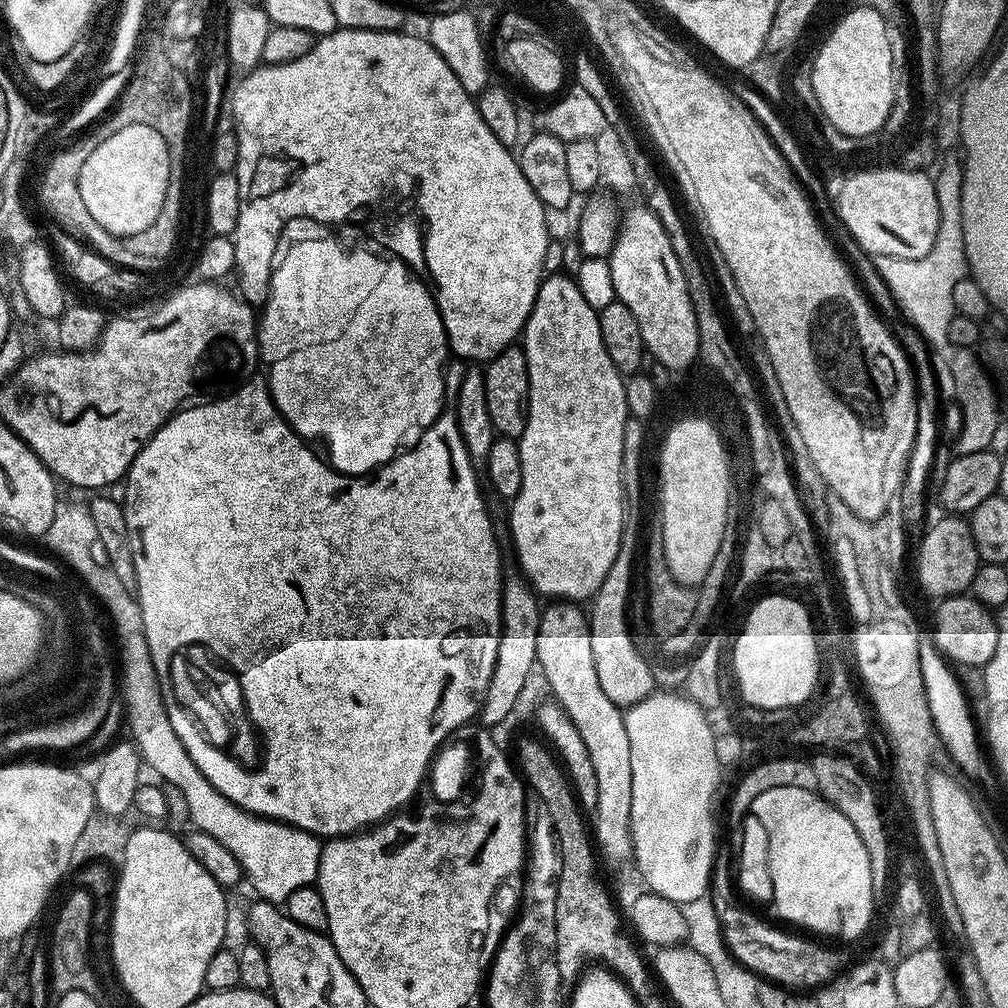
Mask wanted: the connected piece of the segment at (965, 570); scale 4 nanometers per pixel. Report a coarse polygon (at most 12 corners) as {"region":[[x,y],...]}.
{"region":[[956,514],[924,536],[916,576],[935,598],[967,593],[982,563]]}

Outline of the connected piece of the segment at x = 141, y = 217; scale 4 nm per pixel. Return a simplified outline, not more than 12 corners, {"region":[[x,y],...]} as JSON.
{"region":[[135,124],[82,165],[90,215],[127,238],[164,209],[170,154]]}

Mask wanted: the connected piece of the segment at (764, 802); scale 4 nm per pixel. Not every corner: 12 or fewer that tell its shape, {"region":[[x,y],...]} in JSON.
{"region":[[777,786],[751,815],[784,920],[856,940],[870,858],[819,791]]}

